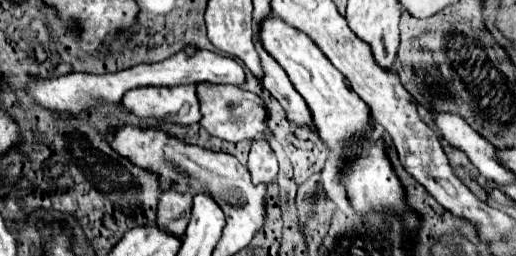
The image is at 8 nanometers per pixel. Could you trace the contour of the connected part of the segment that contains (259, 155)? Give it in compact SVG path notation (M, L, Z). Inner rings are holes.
M263 133L251 139L247 169L251 171L251 177L255 179L255 183L267 185L277 177L277 157Z

